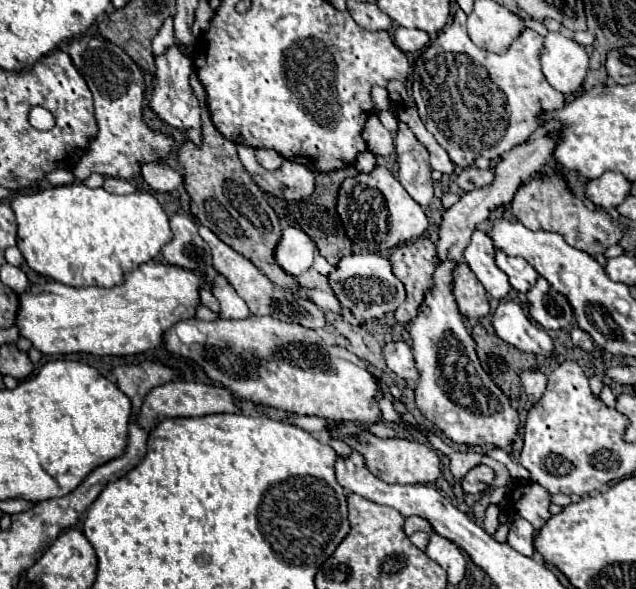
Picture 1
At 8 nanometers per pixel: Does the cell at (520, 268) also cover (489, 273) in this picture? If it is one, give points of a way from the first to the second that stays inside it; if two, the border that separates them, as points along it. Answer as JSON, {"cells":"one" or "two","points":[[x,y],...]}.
{"cells":"two","points":[[497,250],[495,254],[496,265],[502,271],[504,271],[504,273],[506,273],[510,285],[513,287],[513,291]]}

